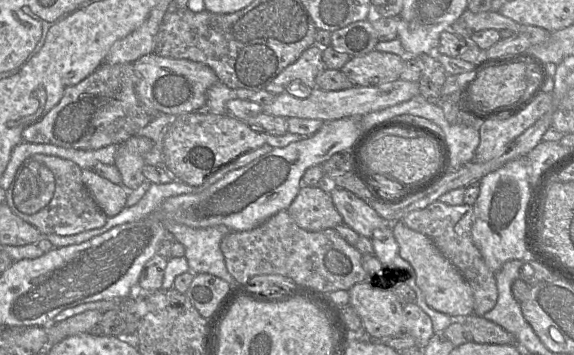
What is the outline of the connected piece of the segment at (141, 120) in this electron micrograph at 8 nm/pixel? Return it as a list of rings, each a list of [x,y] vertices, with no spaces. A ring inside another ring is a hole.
[[[103,63],[92,74],[74,86],[65,89],[60,102],[41,120],[22,131],[22,142],[52,144],[63,148],[96,150],[115,144],[120,145],[138,135],[140,130],[153,121],[159,113],[151,104],[143,102],[135,92],[136,75],[133,63]]]

